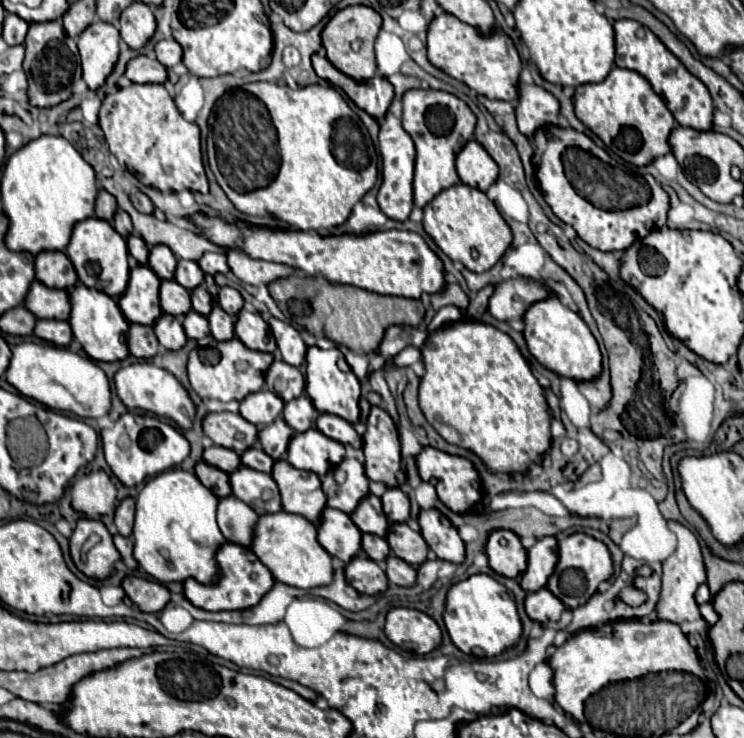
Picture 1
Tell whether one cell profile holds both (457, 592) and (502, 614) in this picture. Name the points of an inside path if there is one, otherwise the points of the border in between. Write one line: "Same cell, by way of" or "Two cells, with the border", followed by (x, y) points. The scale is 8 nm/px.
Same cell, by way of (475, 615), (489, 624)

